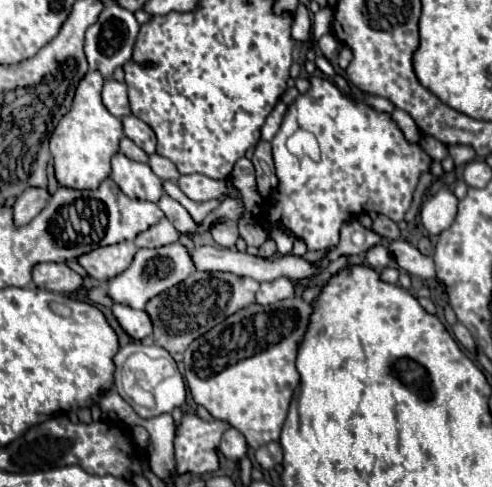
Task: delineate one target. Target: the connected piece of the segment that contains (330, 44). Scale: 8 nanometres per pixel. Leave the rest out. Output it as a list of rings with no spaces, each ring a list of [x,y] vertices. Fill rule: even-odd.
[[[327,33],[327,35],[323,35],[323,37],[319,39],[319,49],[321,49],[321,53],[323,53],[329,61],[337,57],[337,47],[339,47],[339,41],[335,39],[333,33]]]

